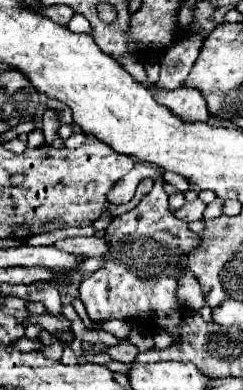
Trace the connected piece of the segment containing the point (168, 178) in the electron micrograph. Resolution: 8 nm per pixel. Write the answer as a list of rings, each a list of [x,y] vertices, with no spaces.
[[[166,171],[163,174],[163,179],[165,182],[177,187],[177,189],[179,189],[182,193],[185,193],[187,190],[189,190],[189,182],[179,174]]]

